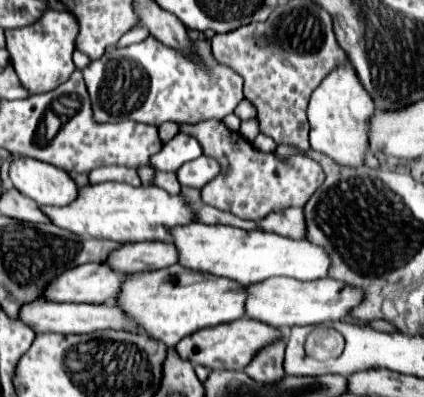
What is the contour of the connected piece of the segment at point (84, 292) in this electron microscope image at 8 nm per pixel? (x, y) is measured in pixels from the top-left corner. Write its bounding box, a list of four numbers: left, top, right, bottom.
[44,263,124,303]

